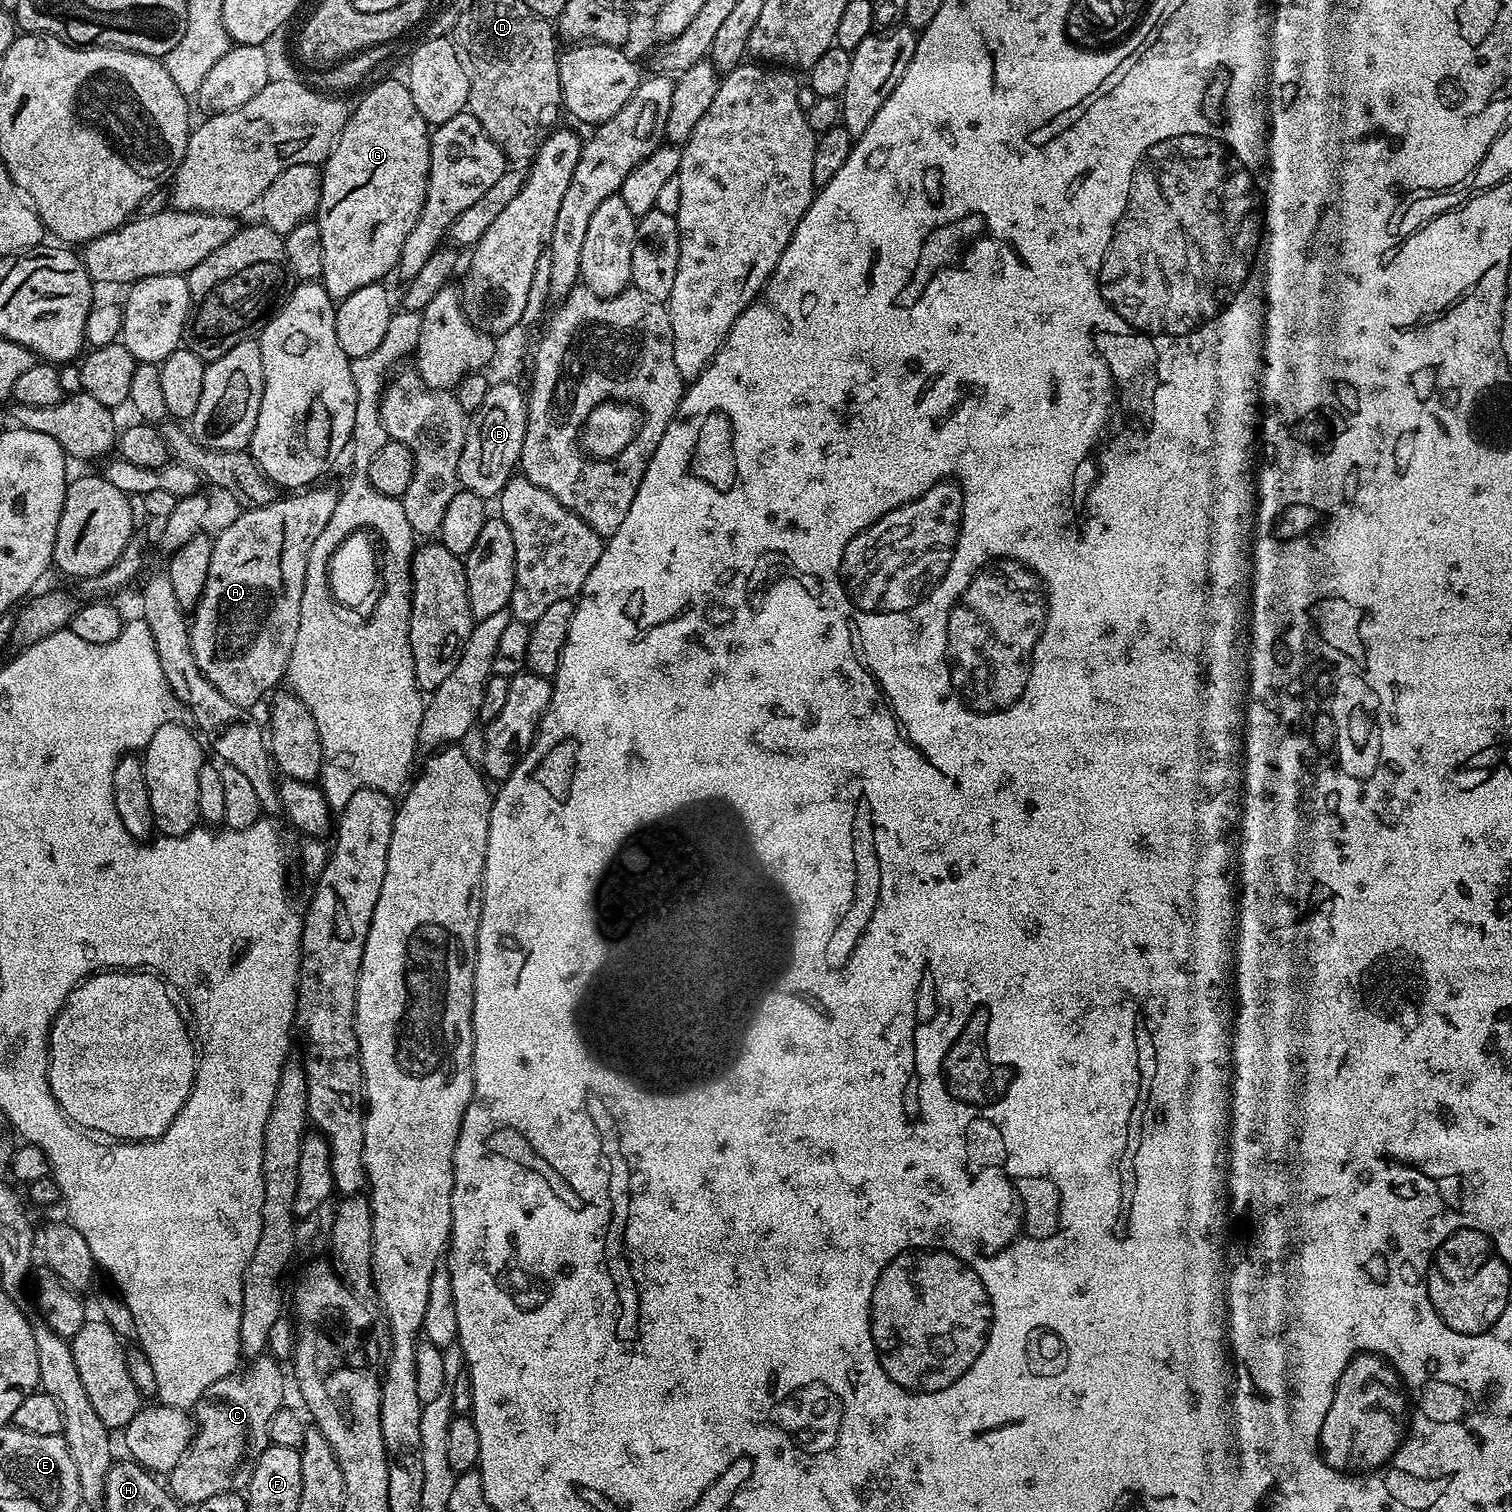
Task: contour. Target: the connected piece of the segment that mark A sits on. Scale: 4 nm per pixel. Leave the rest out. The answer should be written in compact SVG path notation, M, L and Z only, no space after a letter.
M309 486L281 495L264 508L249 507L221 530L220 537L217 535L213 539L206 586L191 613L188 637L202 675L240 708L251 709L252 704L277 687L275 684L279 680L285 679L294 638L298 638L308 555L314 546L314 538L326 530L338 495L337 489L320 487Z

